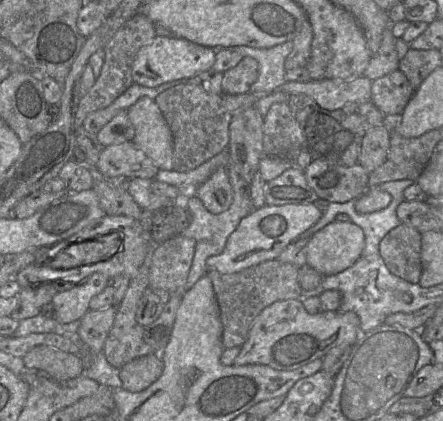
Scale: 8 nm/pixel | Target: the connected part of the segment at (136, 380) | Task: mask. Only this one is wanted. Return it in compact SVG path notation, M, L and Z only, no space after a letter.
M152 353L134 359L120 369L122 388L130 392L141 392L162 375L163 369L160 354Z

